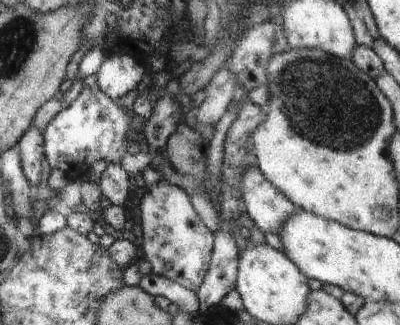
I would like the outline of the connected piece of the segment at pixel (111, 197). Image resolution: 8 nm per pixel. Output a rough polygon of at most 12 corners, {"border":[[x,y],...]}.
{"border":[[108,164],[99,186],[109,205],[128,197],[130,173]]}

